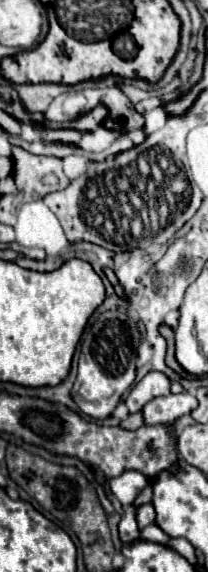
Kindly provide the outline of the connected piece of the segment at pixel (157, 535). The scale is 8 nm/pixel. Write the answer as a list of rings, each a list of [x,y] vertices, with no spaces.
[[[149,524],[147,528],[143,528],[141,530],[141,538],[157,542],[157,544],[167,544],[167,540],[169,540],[169,536],[161,528],[157,528],[155,524]]]

